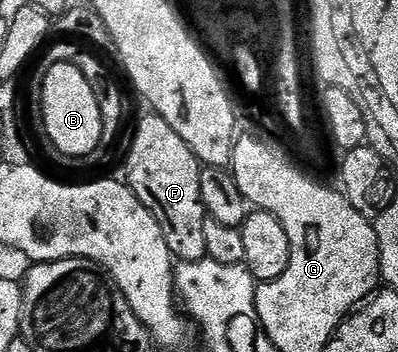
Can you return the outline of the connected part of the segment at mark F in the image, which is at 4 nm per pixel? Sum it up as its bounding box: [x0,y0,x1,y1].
[123,115,207,262]

